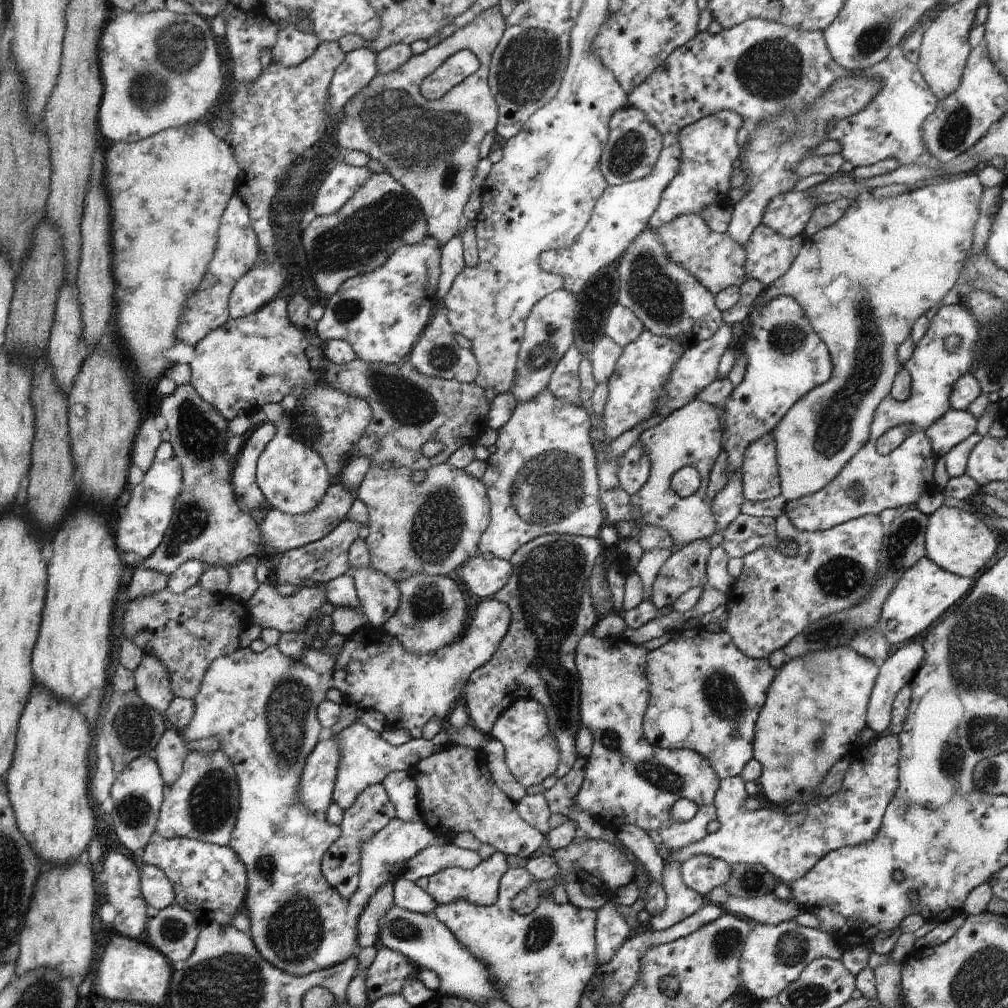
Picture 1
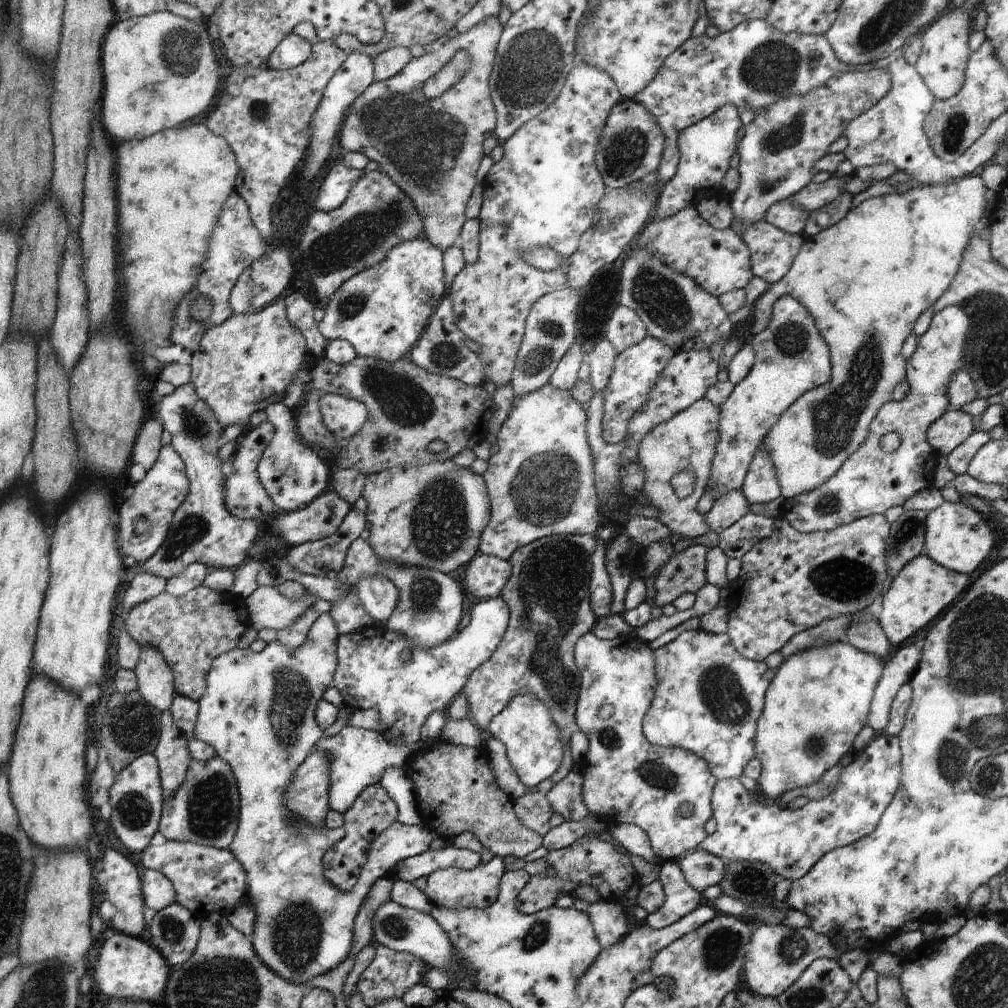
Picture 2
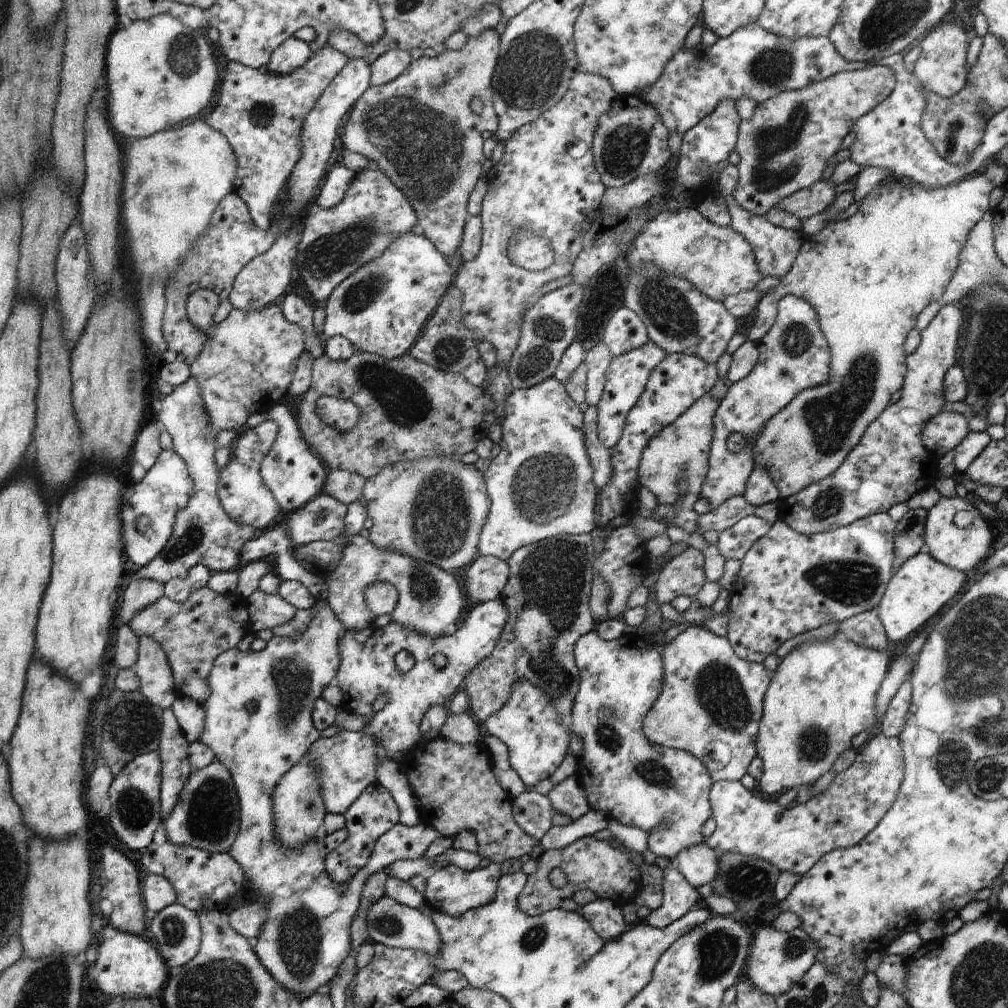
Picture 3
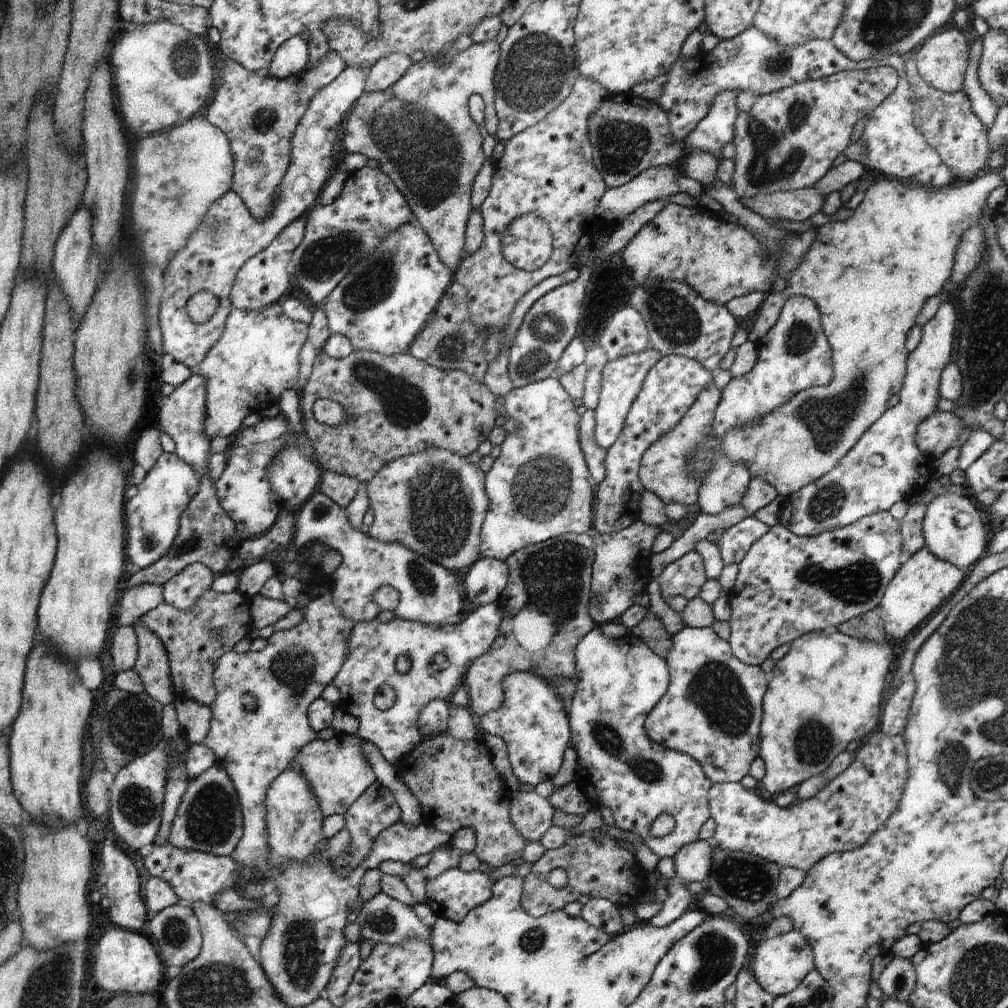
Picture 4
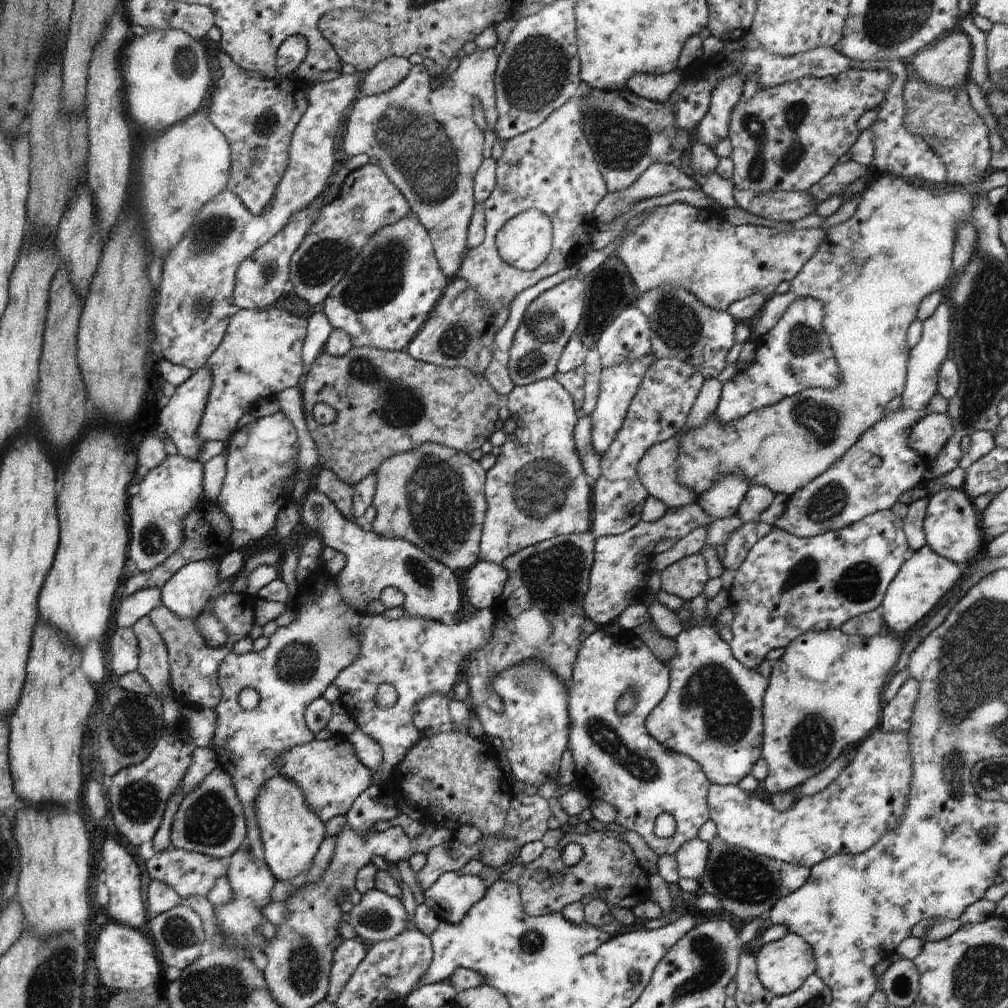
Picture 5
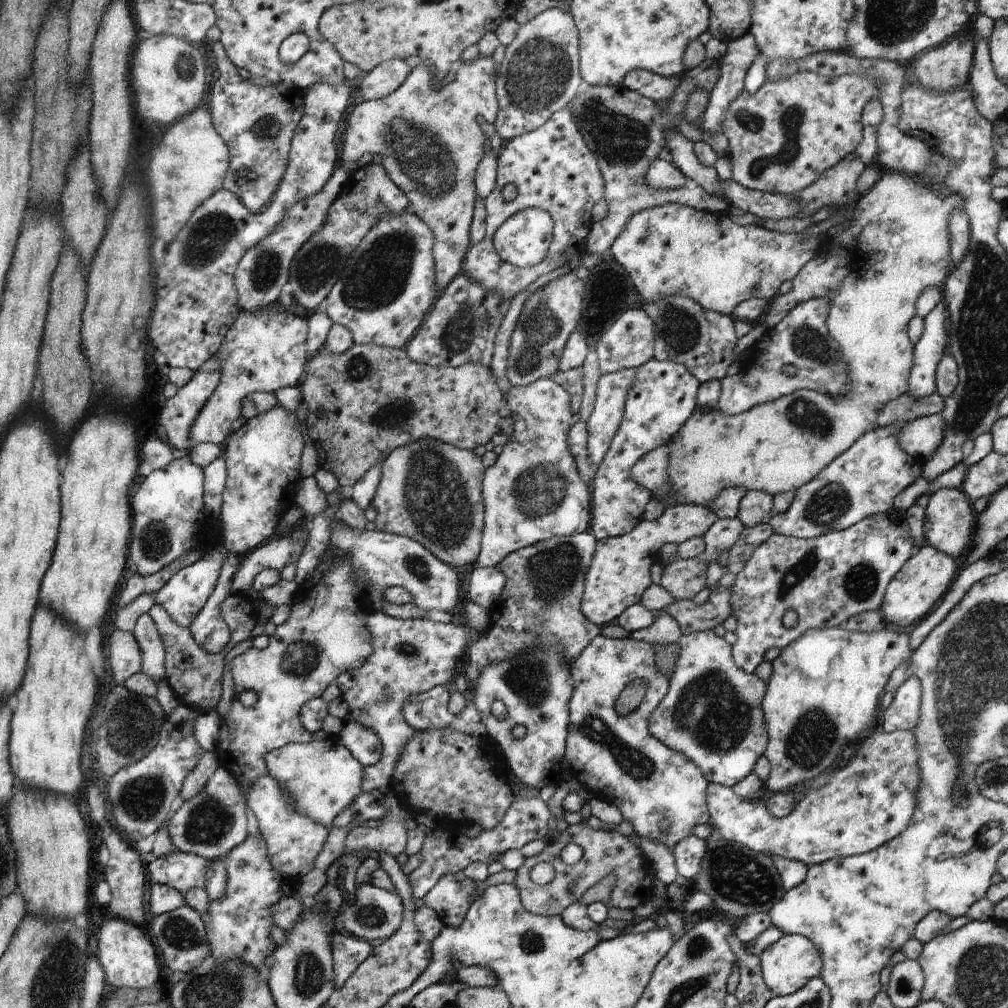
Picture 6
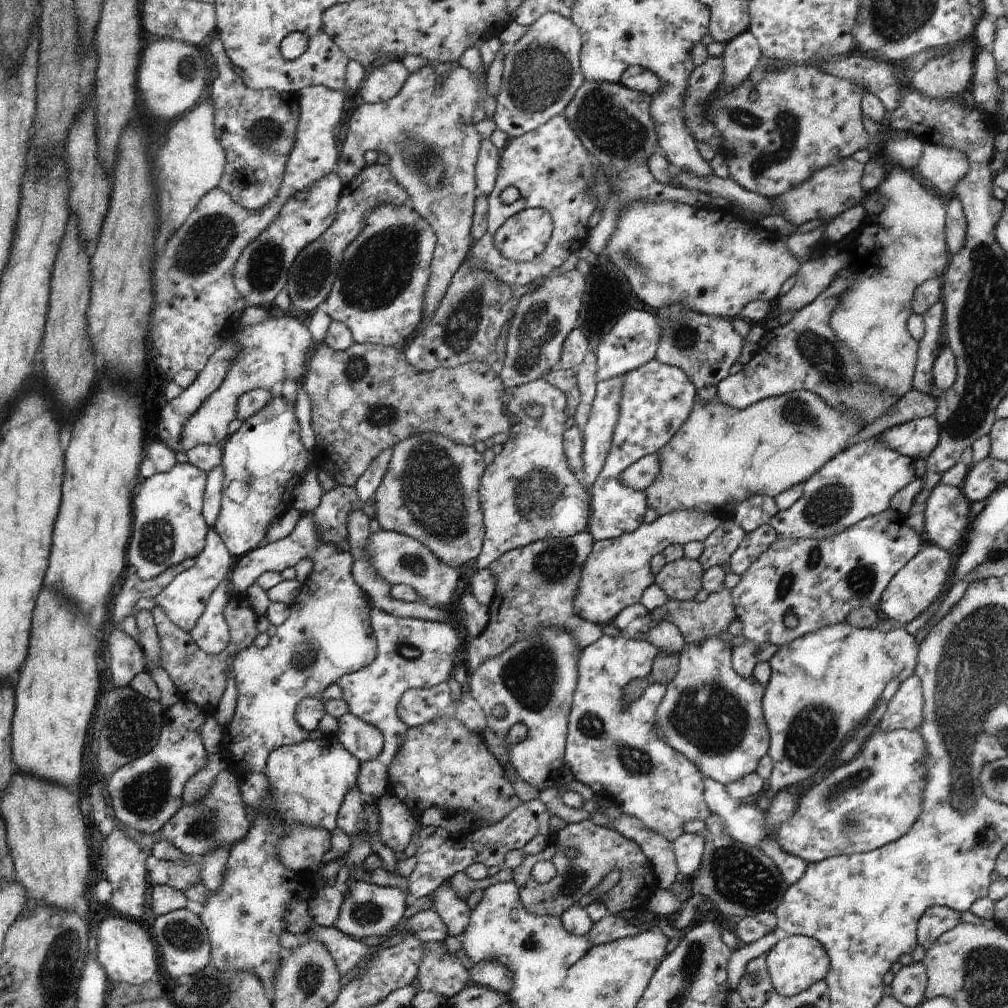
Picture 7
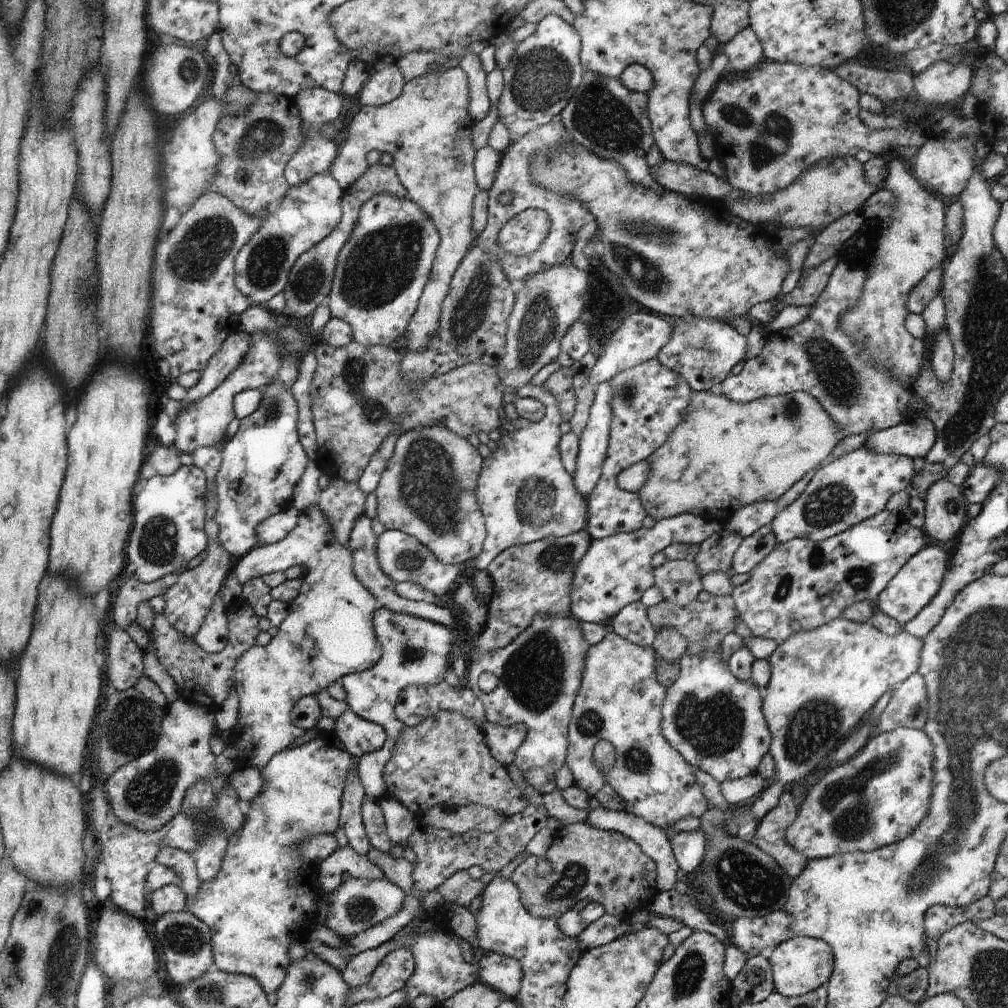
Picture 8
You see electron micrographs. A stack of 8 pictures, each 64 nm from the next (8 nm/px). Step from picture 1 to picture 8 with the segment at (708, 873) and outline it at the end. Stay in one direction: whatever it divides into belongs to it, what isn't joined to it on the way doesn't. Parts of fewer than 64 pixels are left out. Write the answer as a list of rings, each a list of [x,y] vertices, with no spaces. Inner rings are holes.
[[[701,828],[694,832],[680,832],[668,837],[674,858],[686,874],[701,866],[706,852],[706,839],[707,836]]]

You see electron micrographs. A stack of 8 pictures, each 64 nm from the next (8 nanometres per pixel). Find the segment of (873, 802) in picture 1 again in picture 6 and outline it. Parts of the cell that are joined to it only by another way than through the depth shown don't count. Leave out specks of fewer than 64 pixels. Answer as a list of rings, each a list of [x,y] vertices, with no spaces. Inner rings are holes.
[[[913,731],[871,732],[867,734],[856,756],[849,763],[842,762],[833,770],[828,782],[821,788],[810,790],[784,818],[774,818],[764,802],[740,798],[732,787],[710,782],[706,788],[706,800],[715,833],[730,842],[743,844],[762,854],[776,854],[780,858],[798,860],[807,866],[820,864],[831,858],[861,855],[880,848],[889,840],[904,834],[912,822],[916,808],[916,790],[920,786],[920,766],[916,754],[916,738]]]

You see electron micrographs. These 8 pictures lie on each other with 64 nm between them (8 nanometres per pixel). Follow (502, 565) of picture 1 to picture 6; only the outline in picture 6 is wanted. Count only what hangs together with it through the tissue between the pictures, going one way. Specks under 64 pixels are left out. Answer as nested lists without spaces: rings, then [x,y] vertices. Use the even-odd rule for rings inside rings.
[[[478,566],[470,576],[466,598],[483,609],[490,610],[497,605],[504,584],[506,584],[504,574],[498,572],[496,567],[482,568]]]

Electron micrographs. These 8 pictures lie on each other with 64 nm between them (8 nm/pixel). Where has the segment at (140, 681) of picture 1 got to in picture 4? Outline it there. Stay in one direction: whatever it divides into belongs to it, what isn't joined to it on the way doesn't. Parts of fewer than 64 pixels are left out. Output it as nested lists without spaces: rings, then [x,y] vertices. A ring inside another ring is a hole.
[[[136,622],[134,630],[138,642],[138,656],[134,670],[144,682],[144,691],[162,706],[176,699],[171,682],[171,666],[162,641],[148,626]]]

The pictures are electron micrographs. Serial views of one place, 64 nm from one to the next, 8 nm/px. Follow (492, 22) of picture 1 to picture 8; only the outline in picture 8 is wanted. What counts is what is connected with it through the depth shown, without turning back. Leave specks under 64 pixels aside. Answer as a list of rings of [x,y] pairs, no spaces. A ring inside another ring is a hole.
[[[459,66],[442,74],[428,72],[420,78],[409,80],[400,96],[390,104],[374,108],[362,105],[352,118],[348,136],[342,147],[338,148],[328,171],[340,188],[347,191],[369,169],[366,154],[370,150],[378,150],[396,170],[406,189],[406,197],[420,204],[440,234],[440,246],[428,282],[403,335],[408,352],[426,350],[432,336],[436,336],[441,306],[448,294],[452,275],[470,248],[476,245],[471,218],[474,198],[480,192],[473,167],[479,142],[473,138],[475,122],[468,114],[468,106],[468,76]]]

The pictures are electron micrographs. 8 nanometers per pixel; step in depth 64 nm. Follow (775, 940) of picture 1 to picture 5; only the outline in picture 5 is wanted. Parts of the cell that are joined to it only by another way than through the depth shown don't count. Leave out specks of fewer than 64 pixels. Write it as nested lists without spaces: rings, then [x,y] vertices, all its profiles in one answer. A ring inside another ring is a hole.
[[[788,933],[780,940],[756,947],[756,966],[760,982],[776,997],[796,992],[808,976],[816,972],[816,958],[812,946],[799,934]]]

